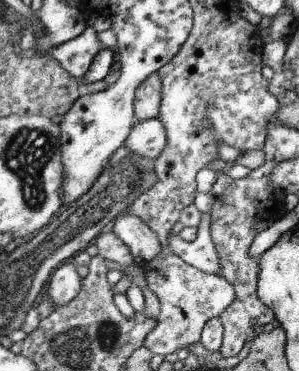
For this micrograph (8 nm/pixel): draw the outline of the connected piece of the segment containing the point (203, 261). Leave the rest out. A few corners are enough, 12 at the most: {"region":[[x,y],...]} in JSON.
{"region":[[203,213],[191,242],[171,232],[171,250],[188,265],[219,275],[221,261]]}

